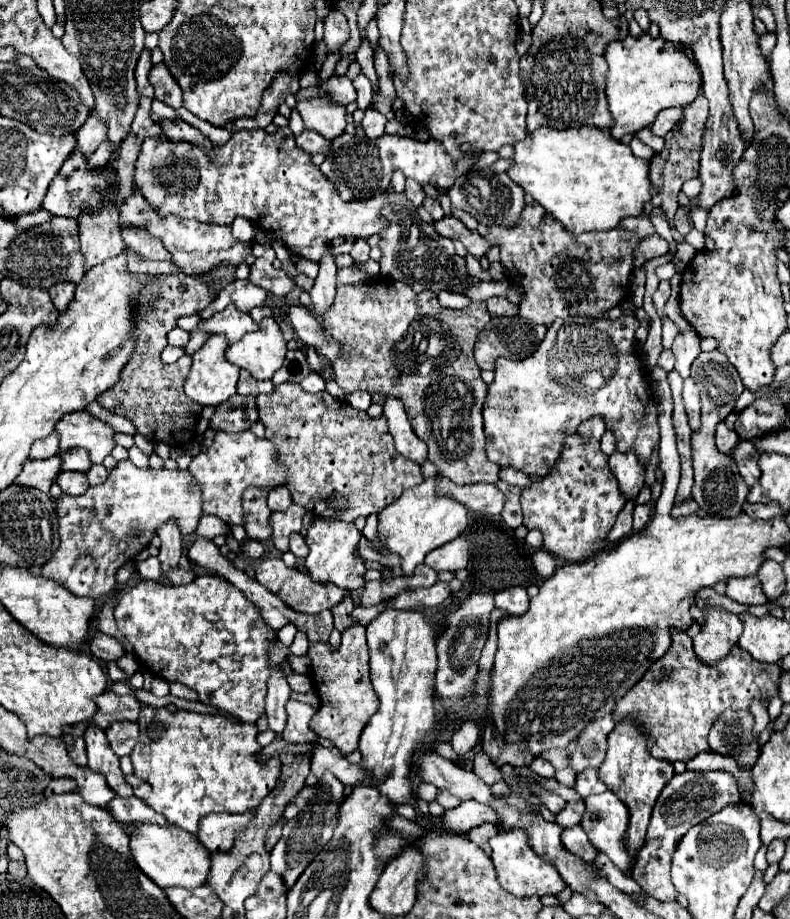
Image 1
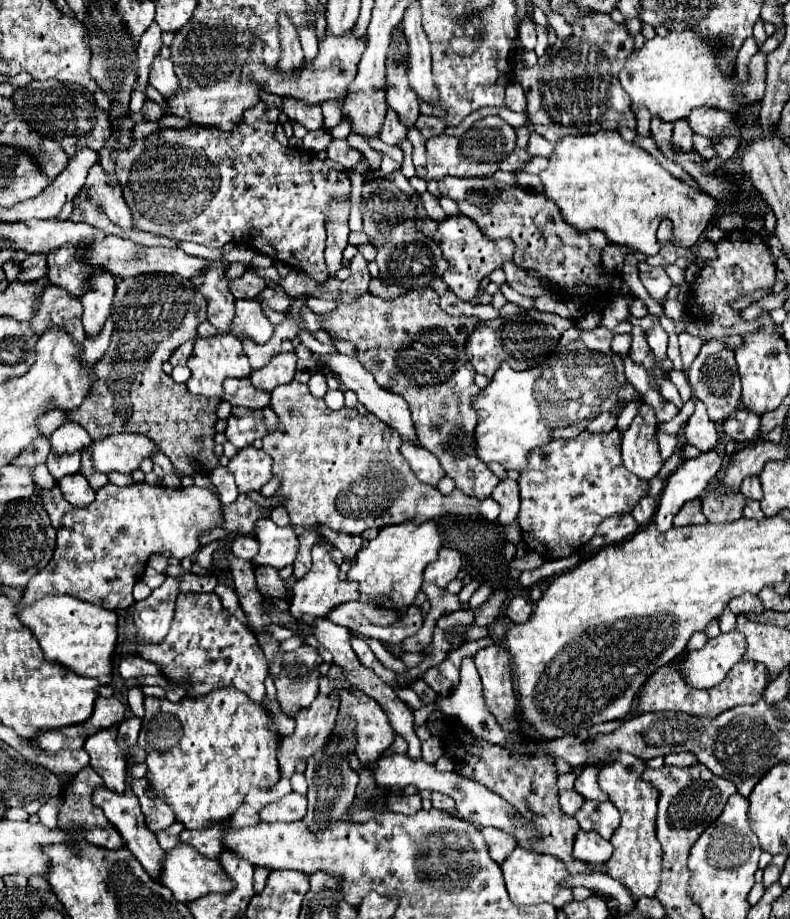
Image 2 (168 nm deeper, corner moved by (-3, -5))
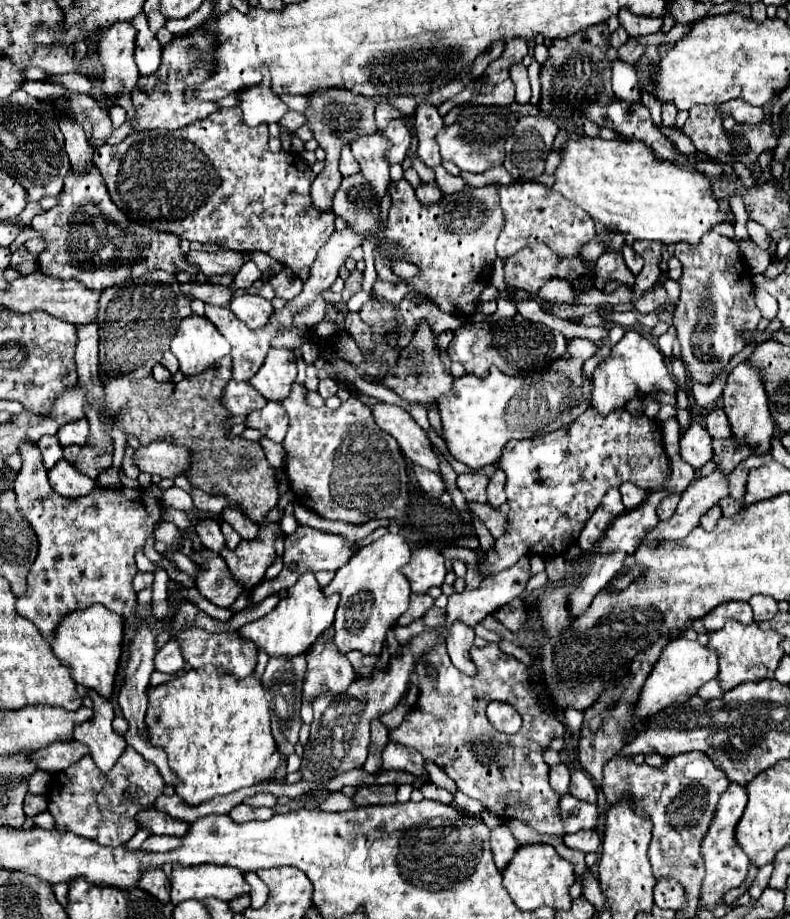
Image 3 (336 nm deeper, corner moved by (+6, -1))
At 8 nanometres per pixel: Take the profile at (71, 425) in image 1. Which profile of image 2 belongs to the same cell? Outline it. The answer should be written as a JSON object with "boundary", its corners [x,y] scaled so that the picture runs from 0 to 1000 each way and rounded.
{"boundary":[[[147,472],[116,481],[111,490],[116,492],[119,509],[127,514],[165,516],[175,511],[185,498],[192,498],[200,487],[182,472]]]}

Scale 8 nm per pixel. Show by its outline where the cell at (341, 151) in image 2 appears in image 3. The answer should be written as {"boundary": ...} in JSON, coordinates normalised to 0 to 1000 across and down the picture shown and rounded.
{"boundary":[[[434,159],[432,161],[432,174],[429,174],[429,187],[434,192],[444,192],[444,189],[452,189],[454,187],[454,176],[447,172],[442,159]]]}

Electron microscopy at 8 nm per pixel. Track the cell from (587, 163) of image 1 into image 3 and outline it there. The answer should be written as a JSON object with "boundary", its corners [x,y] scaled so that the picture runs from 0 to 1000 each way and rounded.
{"boundary":[[[735,148],[733,152],[718,152],[710,163],[710,178],[703,185],[700,209],[713,211],[720,220],[741,229],[751,239],[768,248],[781,250],[789,257],[801,257],[806,261],[832,261],[839,266],[872,263],[882,266],[892,252],[908,242],[920,242],[920,235],[910,231],[910,222],[900,211],[897,198],[882,185],[859,183],[847,176],[832,174],[814,155],[796,152],[763,152],[758,148]]]}

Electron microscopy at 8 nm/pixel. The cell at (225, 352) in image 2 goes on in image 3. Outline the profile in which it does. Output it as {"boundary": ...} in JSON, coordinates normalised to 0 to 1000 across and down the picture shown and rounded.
{"boundary":[[[242,342],[227,353],[216,383],[224,387],[227,403],[234,409],[252,409],[265,403],[272,392],[292,385],[292,374],[262,346]]]}

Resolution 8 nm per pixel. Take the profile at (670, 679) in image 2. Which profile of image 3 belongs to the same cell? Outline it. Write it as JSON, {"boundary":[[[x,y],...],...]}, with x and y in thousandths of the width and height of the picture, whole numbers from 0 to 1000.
{"boundary":[[[903,738],[903,740],[897,740],[892,746],[887,746],[887,749],[882,751],[882,757],[892,760],[892,762],[905,762],[905,760],[915,760],[915,757],[918,757],[918,751],[913,751],[910,740]]]}

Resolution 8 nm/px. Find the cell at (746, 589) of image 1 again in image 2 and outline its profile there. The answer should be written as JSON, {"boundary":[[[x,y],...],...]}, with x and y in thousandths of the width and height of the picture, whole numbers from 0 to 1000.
{"boundary":[[[939,646],[932,649],[922,655],[922,662],[929,668],[962,668],[965,666],[965,655],[959,655],[959,649],[952,646]]]}

